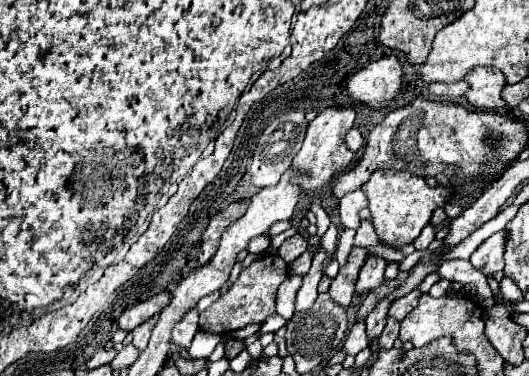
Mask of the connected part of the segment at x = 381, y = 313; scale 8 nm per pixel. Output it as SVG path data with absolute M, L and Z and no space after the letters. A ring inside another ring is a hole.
M381 302L381 306L377 306L377 310L373 310L373 314L369 314L365 318L369 344L381 336L383 328L385 328L385 320L387 320L387 310L389 310L389 302Z

